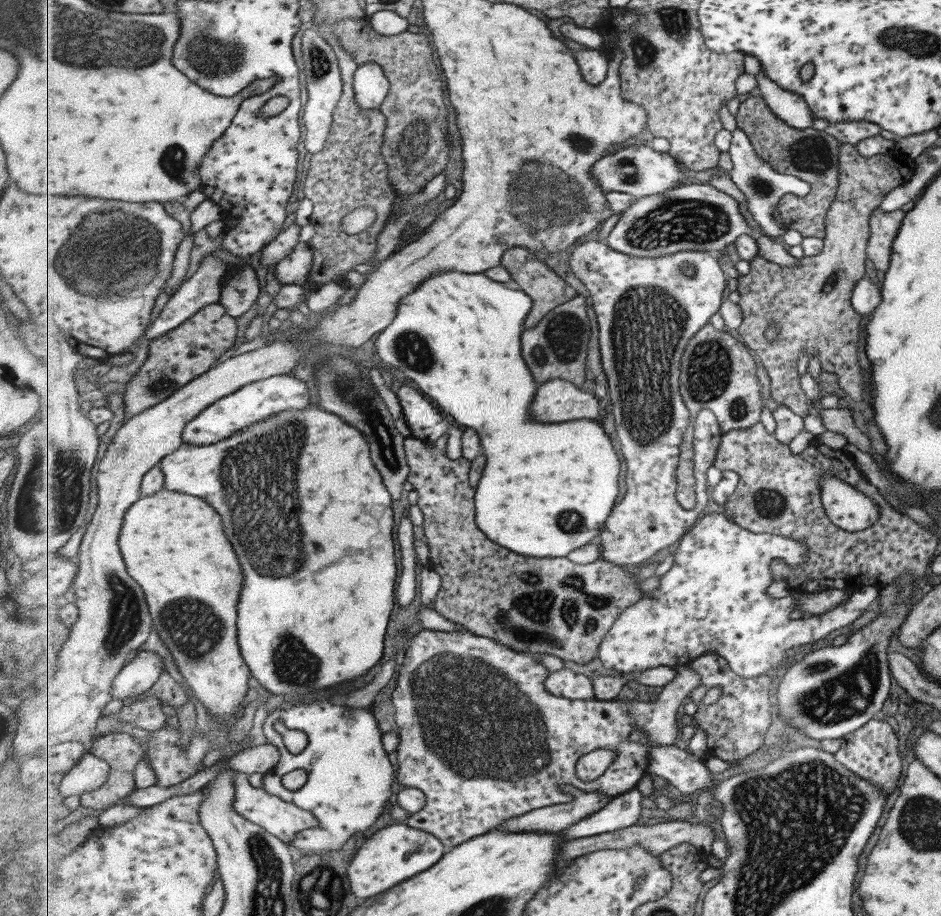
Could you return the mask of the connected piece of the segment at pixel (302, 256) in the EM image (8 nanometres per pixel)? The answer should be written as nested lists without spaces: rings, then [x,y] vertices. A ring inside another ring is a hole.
[[[301,242],[289,256],[285,257],[285,260],[277,264],[275,278],[281,282],[281,286],[291,283],[302,285],[308,282],[314,260],[313,249],[309,242]]]

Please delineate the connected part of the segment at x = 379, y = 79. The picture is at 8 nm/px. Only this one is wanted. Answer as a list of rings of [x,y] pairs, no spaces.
[[[362,64],[354,74],[356,103],[361,108],[381,108],[390,93],[390,82],[380,64]]]

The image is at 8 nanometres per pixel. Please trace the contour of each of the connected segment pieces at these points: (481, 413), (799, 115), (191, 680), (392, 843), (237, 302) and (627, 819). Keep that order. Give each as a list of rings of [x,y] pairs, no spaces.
[[[463,272],[439,273],[425,279],[409,296],[401,300],[398,306],[397,316],[393,322],[382,330],[374,341],[376,355],[384,364],[402,371],[405,376],[411,378],[428,398],[437,401],[447,414],[454,418],[458,425],[474,428],[481,435],[483,454],[487,456],[485,464],[485,476],[477,484],[475,492],[475,522],[479,530],[485,530],[493,542],[525,556],[537,556],[537,558],[561,558],[567,557],[571,552],[586,544],[598,540],[613,508],[617,505],[617,498],[621,494],[619,490],[619,476],[621,476],[621,460],[615,452],[615,446],[601,424],[593,420],[577,420],[577,422],[561,422],[561,424],[537,424],[529,418],[529,406],[533,400],[533,394],[537,392],[537,382],[531,376],[531,370],[525,364],[523,355],[522,336],[525,331],[525,320],[533,308],[533,300],[521,289],[513,290],[505,283],[497,282],[489,278],[485,273],[467,274]]]
[[[762,69],[754,77],[761,97],[781,120],[799,130],[812,127],[812,112],[800,94],[778,86]]]
[[[165,487],[157,494],[142,496],[133,504],[129,518],[125,518],[125,530],[121,532],[121,550],[125,550],[129,574],[133,574],[149,598],[154,629],[163,638],[162,642],[173,656],[178,672],[207,708],[211,719],[215,723],[229,723],[243,716],[249,677],[252,676],[241,652],[240,634],[237,632],[237,604],[245,576],[233,544],[223,532],[221,514],[203,498]]]
[[[407,823],[388,825],[374,833],[358,850],[349,868],[349,880],[359,898],[371,898],[431,869],[447,853],[444,842],[429,831]]]
[[[239,266],[231,272],[231,276],[222,286],[220,304],[227,309],[227,313],[233,318],[243,316],[253,308],[253,304],[259,298],[259,278],[257,270],[253,266]]]
[[[633,788],[611,799],[610,803],[599,812],[557,833],[564,842],[567,842],[636,825],[643,814],[641,802],[643,802],[643,794]]]

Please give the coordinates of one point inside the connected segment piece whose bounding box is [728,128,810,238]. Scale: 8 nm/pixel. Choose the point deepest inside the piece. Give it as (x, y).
(763, 186)

